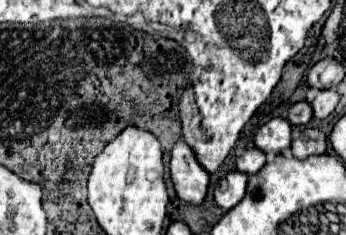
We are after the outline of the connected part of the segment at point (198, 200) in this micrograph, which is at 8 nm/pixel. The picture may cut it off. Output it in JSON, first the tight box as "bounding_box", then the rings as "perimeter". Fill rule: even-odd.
{"bounding_box":[169,141,209,205],"perimeter":[[[177,141],[171,151],[169,171],[179,201],[187,205],[201,205],[205,201],[209,173],[205,173],[203,167],[195,163],[191,147],[187,147],[183,141]]]}

